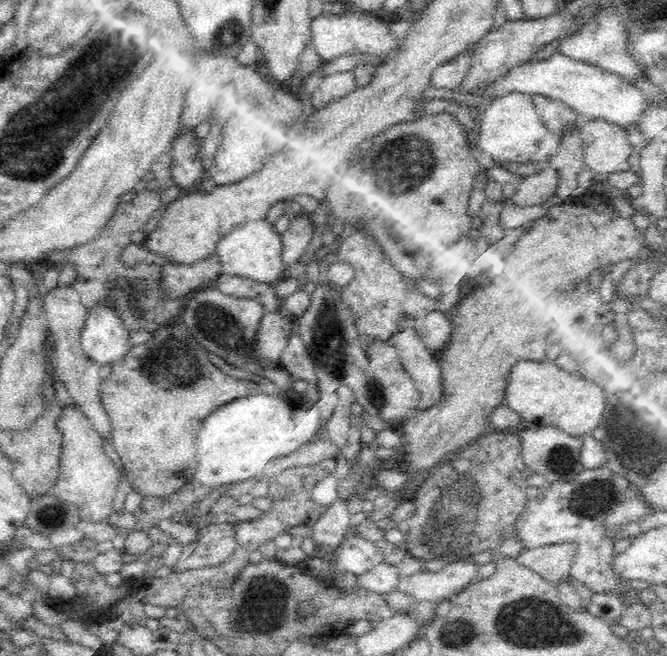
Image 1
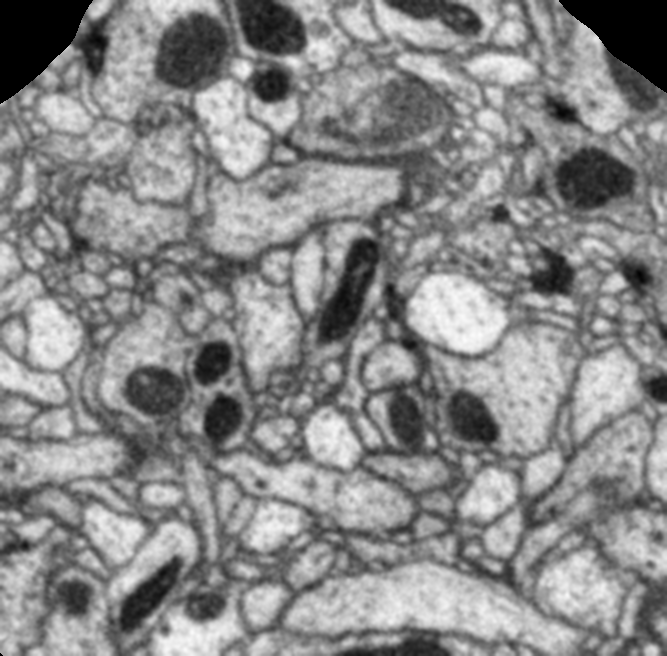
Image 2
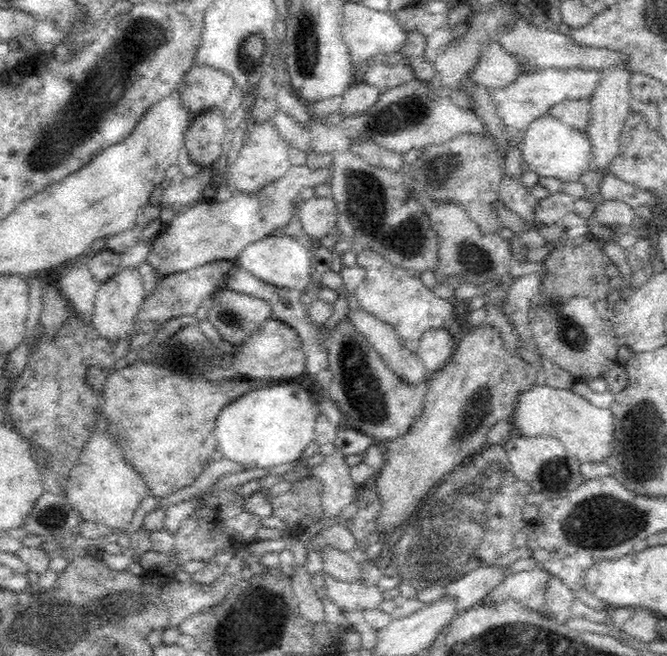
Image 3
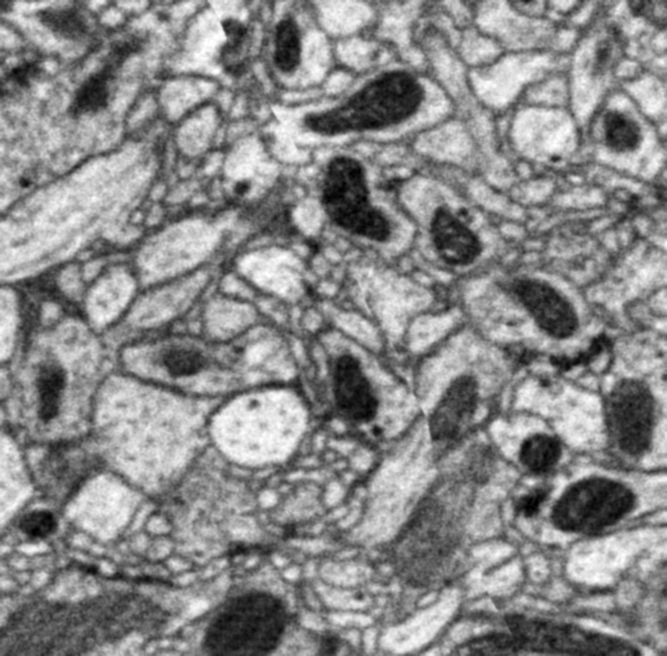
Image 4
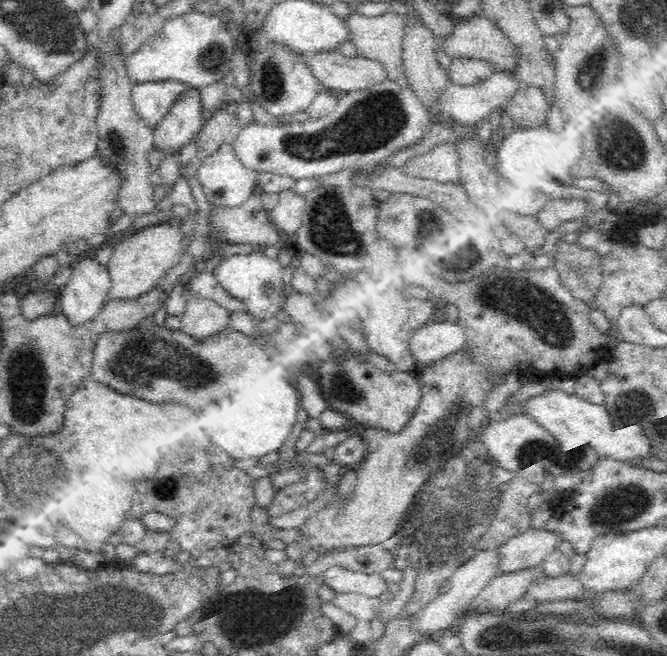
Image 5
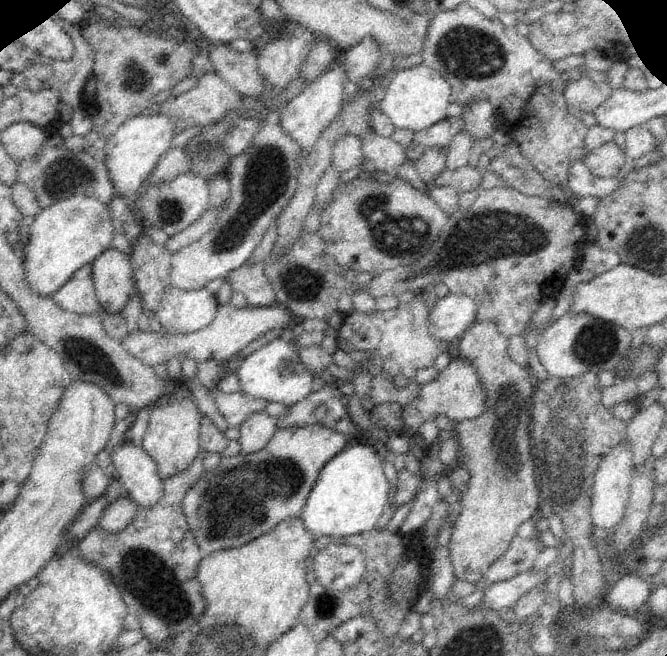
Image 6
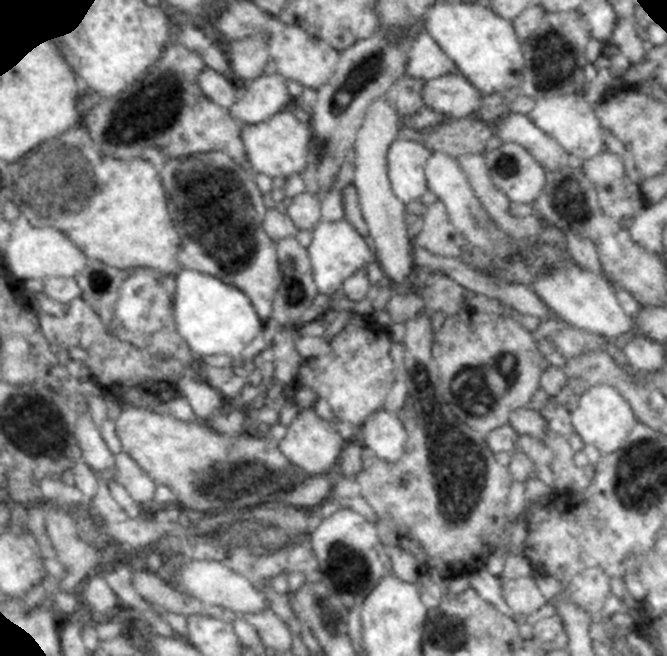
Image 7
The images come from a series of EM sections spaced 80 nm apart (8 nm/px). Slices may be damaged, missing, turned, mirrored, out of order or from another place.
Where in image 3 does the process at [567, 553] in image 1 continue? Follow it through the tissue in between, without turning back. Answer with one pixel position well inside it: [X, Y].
[529, 586]

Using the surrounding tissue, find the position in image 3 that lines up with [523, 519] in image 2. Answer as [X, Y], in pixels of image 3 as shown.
[78, 321]

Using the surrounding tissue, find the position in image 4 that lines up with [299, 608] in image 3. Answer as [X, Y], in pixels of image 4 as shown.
[293, 609]

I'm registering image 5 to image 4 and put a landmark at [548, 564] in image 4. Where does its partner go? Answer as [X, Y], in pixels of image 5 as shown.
[572, 563]

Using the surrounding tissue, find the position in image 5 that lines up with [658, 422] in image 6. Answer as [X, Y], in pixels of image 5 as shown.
[563, 546]

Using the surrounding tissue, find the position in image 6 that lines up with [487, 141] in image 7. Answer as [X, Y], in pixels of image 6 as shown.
[154, 235]

